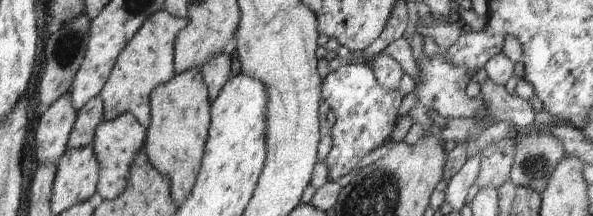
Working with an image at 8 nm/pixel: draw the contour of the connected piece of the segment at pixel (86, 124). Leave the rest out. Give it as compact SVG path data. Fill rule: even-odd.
M100 95L89 100L78 112L69 136L68 148L77 149L93 142L95 128L103 121L103 100Z

